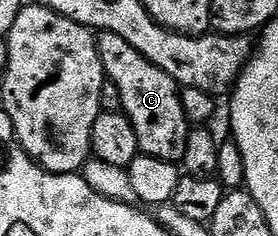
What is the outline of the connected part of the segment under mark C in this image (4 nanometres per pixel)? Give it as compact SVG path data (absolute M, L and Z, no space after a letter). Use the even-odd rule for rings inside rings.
M102 32L96 34L96 39L106 78L119 87L122 110L127 119L131 119L131 127L135 127L135 139L139 139L141 152L155 159L180 163L183 151L187 151L187 135L191 126L183 111L177 81L171 79L167 71L155 67L151 59L139 55L139 51L135 51L127 39Z

